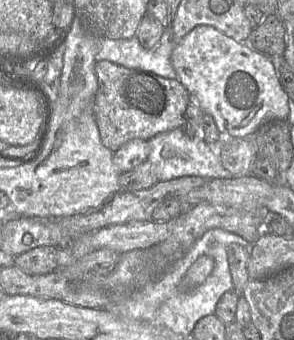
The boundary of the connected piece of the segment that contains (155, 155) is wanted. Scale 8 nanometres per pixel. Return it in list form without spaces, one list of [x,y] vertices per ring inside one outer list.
[[[181,128],[160,133],[148,140],[150,152],[147,160],[153,166],[158,181],[172,180],[183,176],[199,176],[205,178],[231,178],[230,172],[224,168],[217,150],[202,137],[189,137]]]

